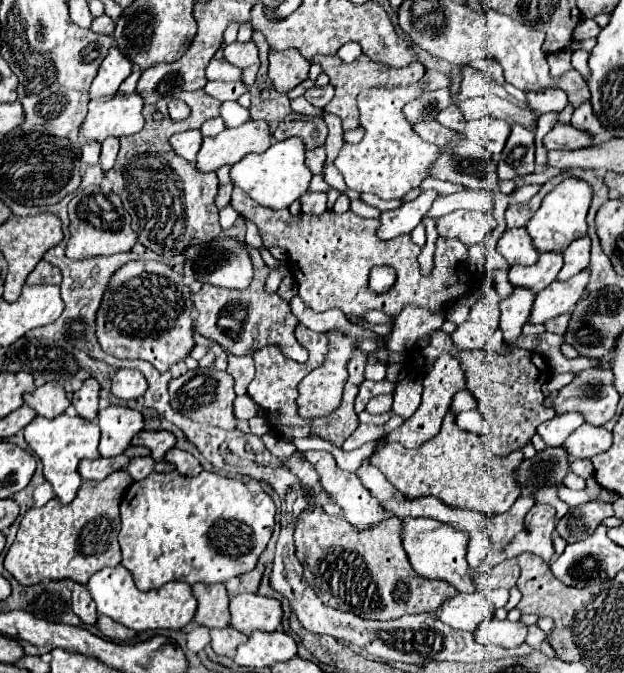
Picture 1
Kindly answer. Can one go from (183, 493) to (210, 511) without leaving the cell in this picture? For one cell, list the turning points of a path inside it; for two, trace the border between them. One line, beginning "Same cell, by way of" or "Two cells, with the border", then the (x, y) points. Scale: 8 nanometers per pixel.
Same cell, by way of (186, 500), (204, 492), (213, 512)

